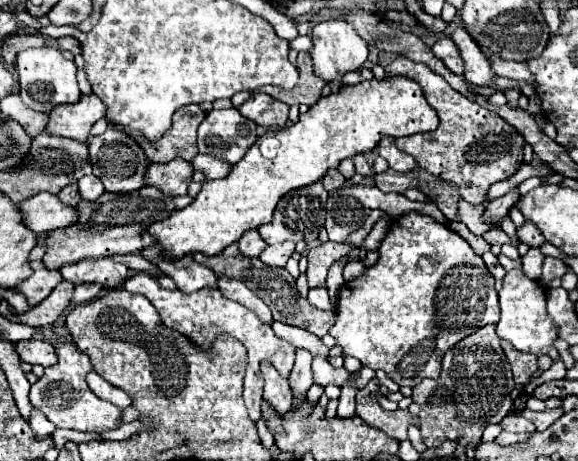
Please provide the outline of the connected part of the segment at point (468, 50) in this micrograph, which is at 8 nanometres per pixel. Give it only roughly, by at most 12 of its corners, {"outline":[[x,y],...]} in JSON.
{"outline":[[457,29],[451,39],[461,49],[465,79],[495,89],[489,61],[467,35]]}

